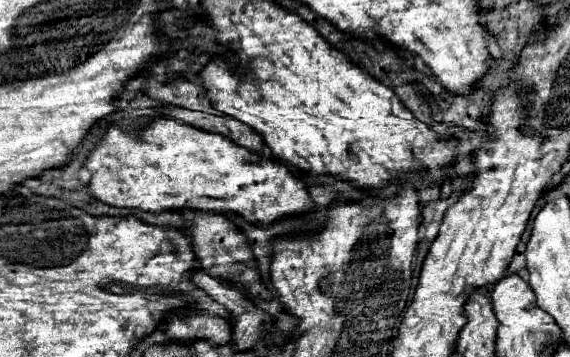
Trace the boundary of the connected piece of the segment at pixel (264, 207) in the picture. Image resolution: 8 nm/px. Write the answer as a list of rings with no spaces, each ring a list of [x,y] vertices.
[[[156,119],[148,129],[142,133],[124,133],[116,125],[112,125],[100,145],[90,153],[86,161],[86,169],[92,173],[92,181],[88,185],[90,193],[114,207],[128,207],[140,209],[150,213],[162,211],[208,211],[208,213],[236,213],[242,215],[246,221],[254,225],[270,225],[274,221],[286,217],[298,217],[316,211],[314,201],[306,185],[292,175],[292,171],[270,157],[260,157],[254,151],[244,147],[236,147],[230,139],[222,135],[212,135],[208,131],[198,131],[196,127],[182,125],[174,119]]]

